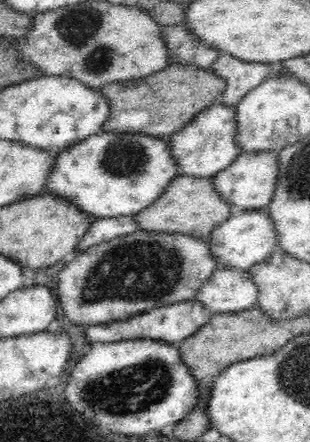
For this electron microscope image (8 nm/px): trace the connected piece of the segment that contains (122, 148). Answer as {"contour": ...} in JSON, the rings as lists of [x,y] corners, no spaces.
{"contour":[[[100,132],[88,136],[78,144],[72,145],[58,154],[55,165],[46,184],[48,191],[65,198],[95,219],[119,216],[134,217],[164,194],[166,187],[172,184],[180,174],[176,157],[169,147],[171,135],[162,137],[144,132]]]}

